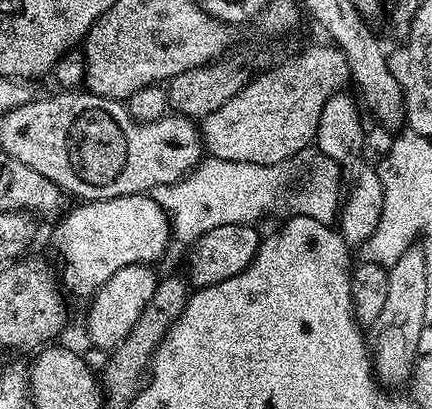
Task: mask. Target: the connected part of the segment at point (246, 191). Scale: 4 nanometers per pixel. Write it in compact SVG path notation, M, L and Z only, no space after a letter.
M318 155L318 158L310 165L310 174L302 184L293 189L294 185L282 174L282 165L257 165L256 163L236 163L228 159L207 156L199 161L198 166L179 181L171 185L157 185L152 187L148 196L160 203L162 210L170 217L172 237L175 242L187 241L193 243L205 235L208 231L214 231L216 227L228 227L229 225L254 225L258 223L265 213L274 213L287 205L291 214L300 217L311 217L325 225L331 224L340 213L340 193L338 197L338 165L326 155Z

